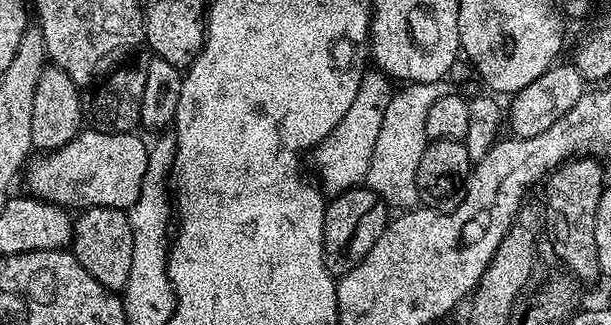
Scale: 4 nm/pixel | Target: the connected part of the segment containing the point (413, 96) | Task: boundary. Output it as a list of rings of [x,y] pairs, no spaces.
[[[448,83],[410,84],[398,87],[383,116],[383,127],[375,142],[375,154],[371,156],[371,166],[367,170],[363,184],[375,195],[380,196],[393,210],[412,210],[418,207],[417,171],[427,143],[427,114],[431,105],[439,102],[441,96],[450,95]]]

